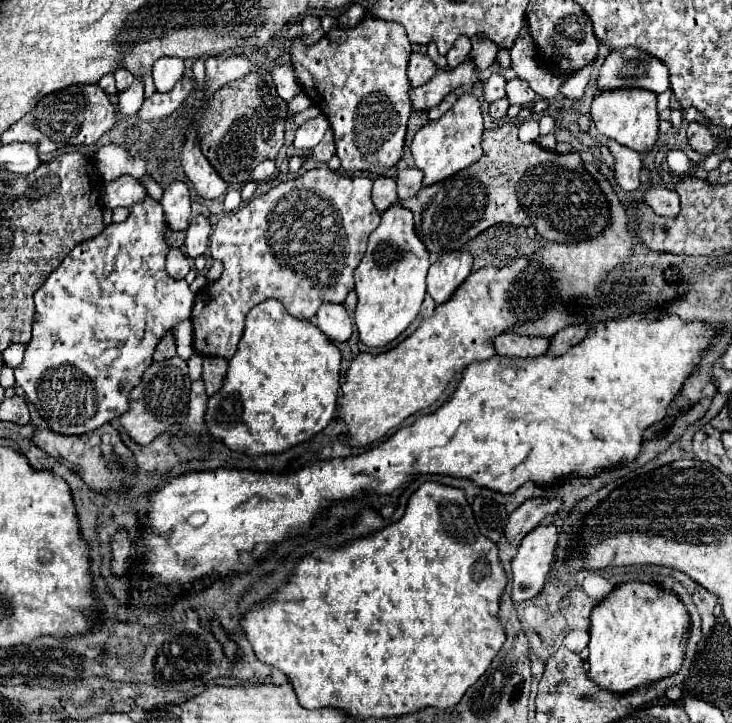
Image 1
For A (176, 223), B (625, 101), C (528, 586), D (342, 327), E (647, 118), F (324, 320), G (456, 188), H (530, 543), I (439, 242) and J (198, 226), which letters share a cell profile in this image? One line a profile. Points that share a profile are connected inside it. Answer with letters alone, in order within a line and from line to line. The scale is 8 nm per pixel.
A
B E
C H
D F
G I
J

